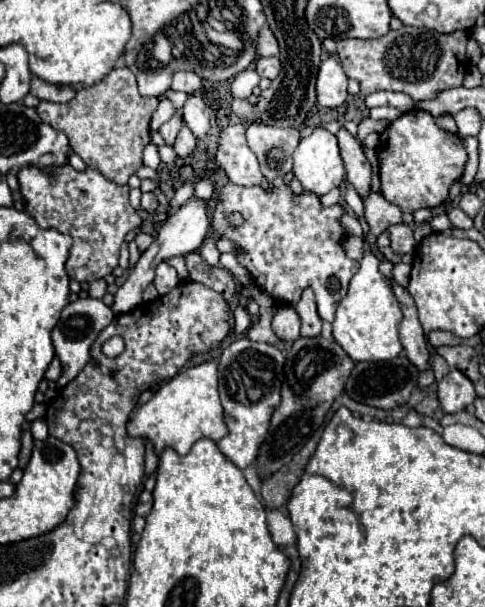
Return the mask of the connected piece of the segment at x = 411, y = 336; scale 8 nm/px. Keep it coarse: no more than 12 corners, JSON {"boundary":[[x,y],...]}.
{"boundary":[[392,282],[404,312],[400,342],[408,360],[430,368],[430,348],[410,292]]}

